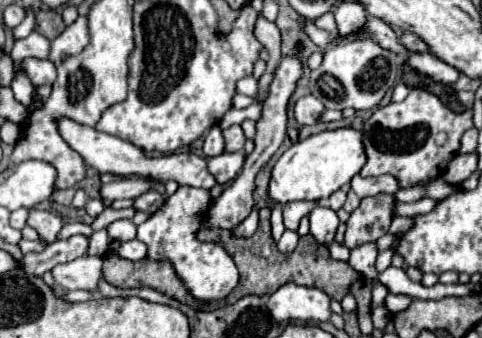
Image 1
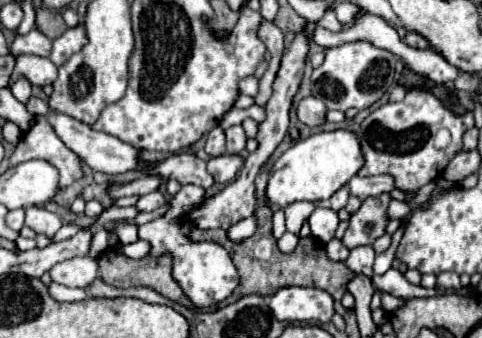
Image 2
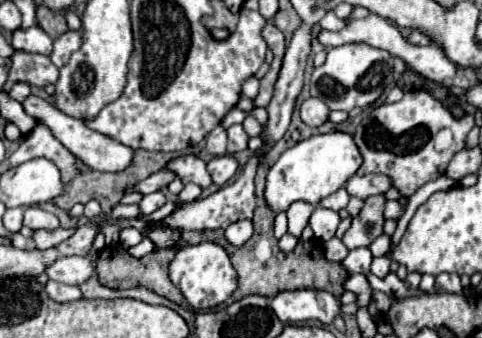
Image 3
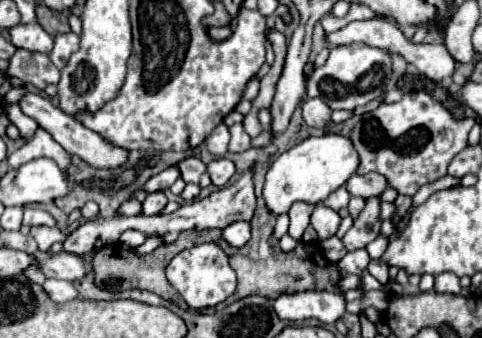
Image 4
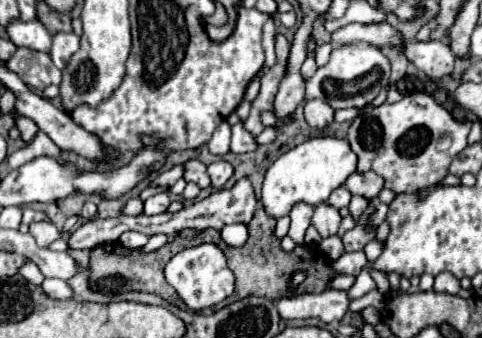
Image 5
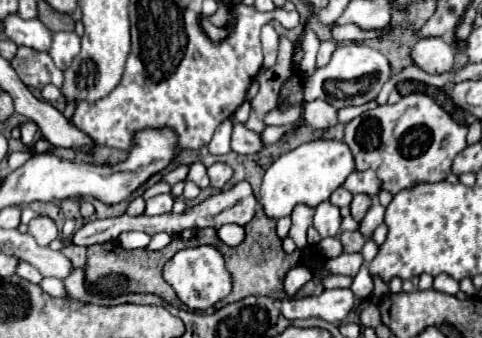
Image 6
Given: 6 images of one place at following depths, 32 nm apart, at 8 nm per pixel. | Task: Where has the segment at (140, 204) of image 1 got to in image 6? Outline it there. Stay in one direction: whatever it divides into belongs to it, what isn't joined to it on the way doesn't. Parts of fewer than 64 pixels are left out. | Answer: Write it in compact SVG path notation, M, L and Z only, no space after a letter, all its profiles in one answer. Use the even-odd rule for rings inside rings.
M158 194L150 200L146 200L146 214L156 216L156 214L166 214L172 210L172 196L170 194Z

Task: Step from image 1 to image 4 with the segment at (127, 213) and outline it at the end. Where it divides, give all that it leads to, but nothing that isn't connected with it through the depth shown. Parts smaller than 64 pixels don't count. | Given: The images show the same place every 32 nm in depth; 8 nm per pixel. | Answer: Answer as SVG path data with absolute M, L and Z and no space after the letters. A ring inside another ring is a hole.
M136 200L124 202L124 204L116 210L118 216L138 216L140 212L142 212L142 208L140 208L140 202L136 202Z

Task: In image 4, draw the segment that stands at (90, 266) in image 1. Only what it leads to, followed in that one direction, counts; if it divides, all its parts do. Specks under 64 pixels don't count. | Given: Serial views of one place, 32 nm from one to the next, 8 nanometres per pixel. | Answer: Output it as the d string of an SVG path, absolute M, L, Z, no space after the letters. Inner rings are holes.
M58 252L56 256L52 256L52 260L48 260L48 256L44 256L42 272L46 274L46 278L76 282L76 280L84 278L88 272L92 272L92 266L86 264L78 256L64 256L64 252Z

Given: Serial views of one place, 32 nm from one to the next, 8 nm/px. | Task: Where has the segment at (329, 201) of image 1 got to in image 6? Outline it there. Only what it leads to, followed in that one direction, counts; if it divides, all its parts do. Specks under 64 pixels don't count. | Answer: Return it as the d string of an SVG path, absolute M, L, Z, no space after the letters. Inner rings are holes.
M336 188L334 192L332 192L332 196L330 196L330 202L334 204L334 206L338 206L338 208L342 208L342 206L348 206L350 204L350 200L352 200L352 194L346 190L346 188Z

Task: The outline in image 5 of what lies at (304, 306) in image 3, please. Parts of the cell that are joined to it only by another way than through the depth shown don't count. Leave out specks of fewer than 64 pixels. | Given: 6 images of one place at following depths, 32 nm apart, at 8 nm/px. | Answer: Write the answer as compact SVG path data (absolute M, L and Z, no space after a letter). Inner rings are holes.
M326 290L320 294L294 294L276 300L278 314L284 320L320 318L322 322L340 322L348 310L348 296L342 290Z

